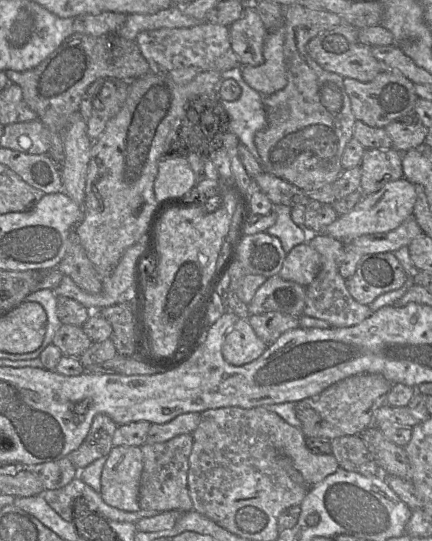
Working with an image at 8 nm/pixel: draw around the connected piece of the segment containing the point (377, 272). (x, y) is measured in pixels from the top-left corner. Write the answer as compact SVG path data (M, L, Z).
M394 252L363 254L346 287L355 301L369 305L381 294L408 284L408 279Z

